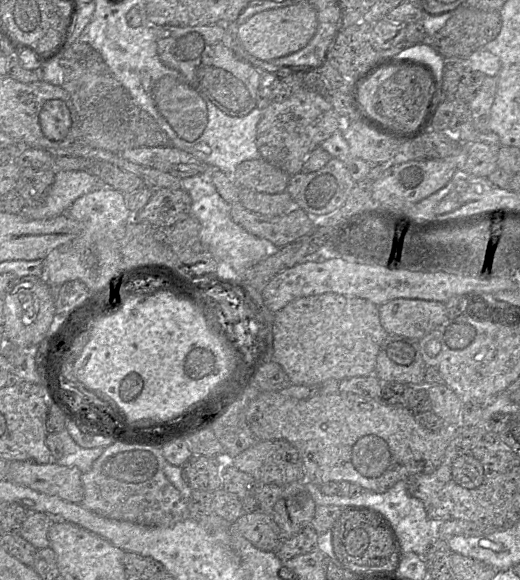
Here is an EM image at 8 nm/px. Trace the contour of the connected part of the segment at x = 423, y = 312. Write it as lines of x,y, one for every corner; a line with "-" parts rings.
398,298
379,306
381,324
388,334
420,340
448,319
445,303

